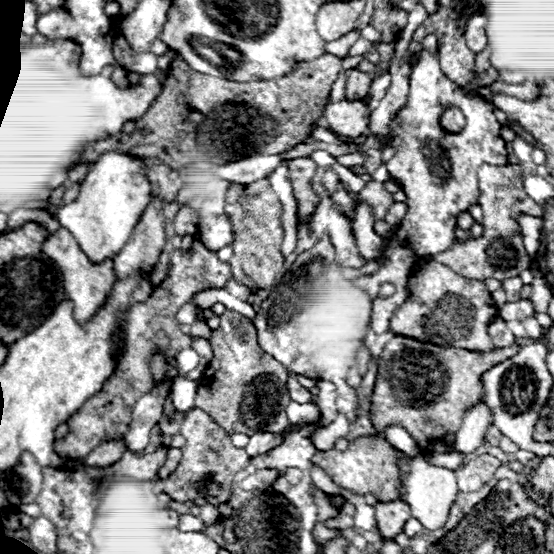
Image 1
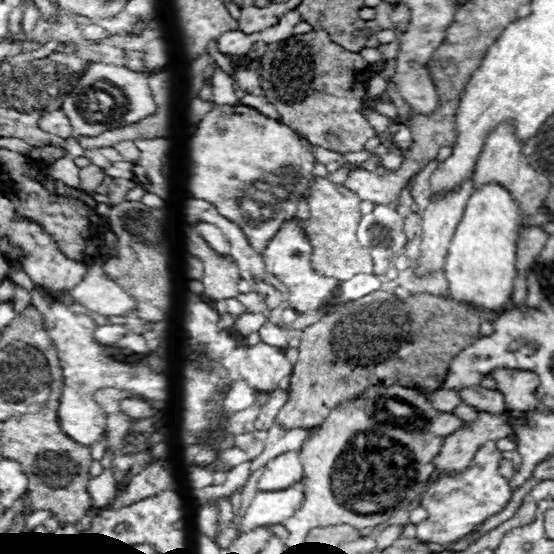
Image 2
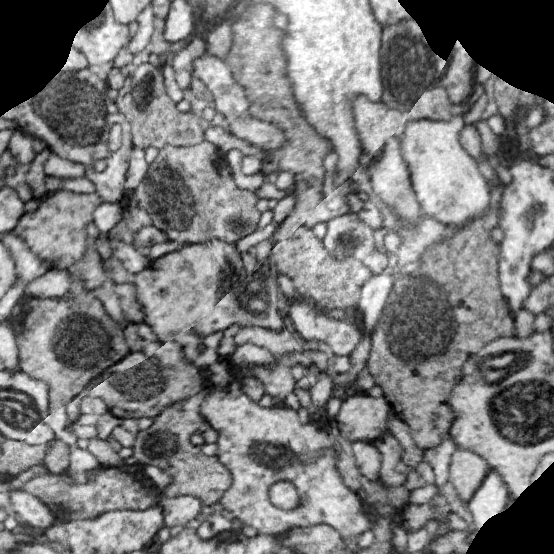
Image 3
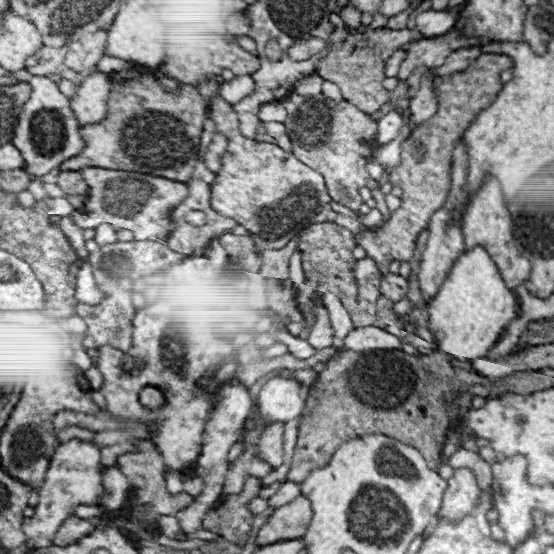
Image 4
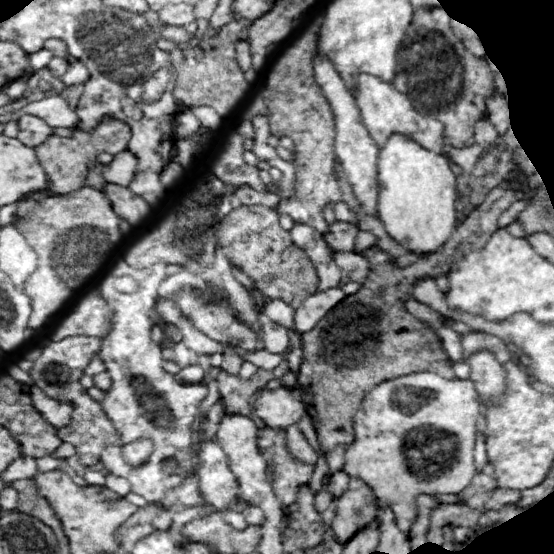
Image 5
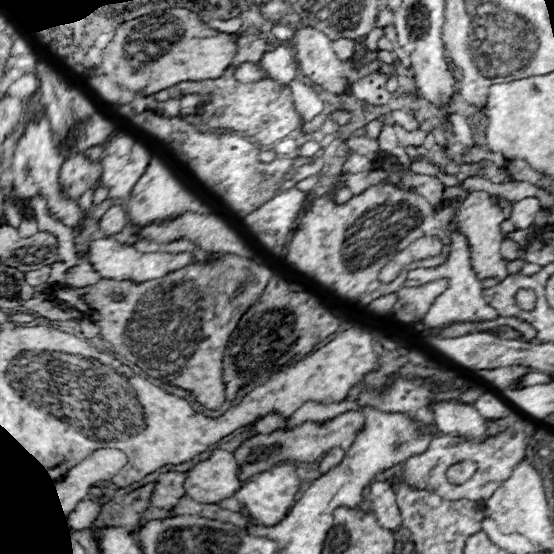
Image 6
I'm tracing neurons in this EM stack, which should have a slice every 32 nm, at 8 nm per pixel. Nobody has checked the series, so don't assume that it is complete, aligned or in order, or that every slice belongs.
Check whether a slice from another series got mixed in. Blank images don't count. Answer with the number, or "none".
6

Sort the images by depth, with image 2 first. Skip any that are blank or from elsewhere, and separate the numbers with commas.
2, 3, 1, 4, 5

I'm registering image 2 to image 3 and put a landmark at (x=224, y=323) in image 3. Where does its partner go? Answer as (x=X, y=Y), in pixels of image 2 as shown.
(x=208, y=193)

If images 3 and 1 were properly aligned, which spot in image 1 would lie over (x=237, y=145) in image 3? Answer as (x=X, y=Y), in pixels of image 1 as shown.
(x=181, y=378)

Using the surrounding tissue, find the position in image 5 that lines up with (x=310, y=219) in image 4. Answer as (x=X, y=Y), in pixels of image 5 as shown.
(x=216, y=215)

